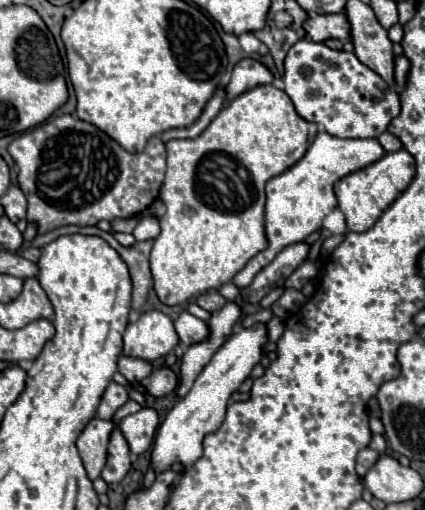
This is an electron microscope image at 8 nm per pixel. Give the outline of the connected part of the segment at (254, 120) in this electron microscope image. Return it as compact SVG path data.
M273 85L253 87L227 101L211 125L195 139L171 139L167 147L167 173L159 193L167 211L159 219L161 233L151 251L153 289L161 303L179 305L207 289L231 281L251 257L267 247L263 229L265 183L297 163L317 135L317 125L303 121L285 91Z

